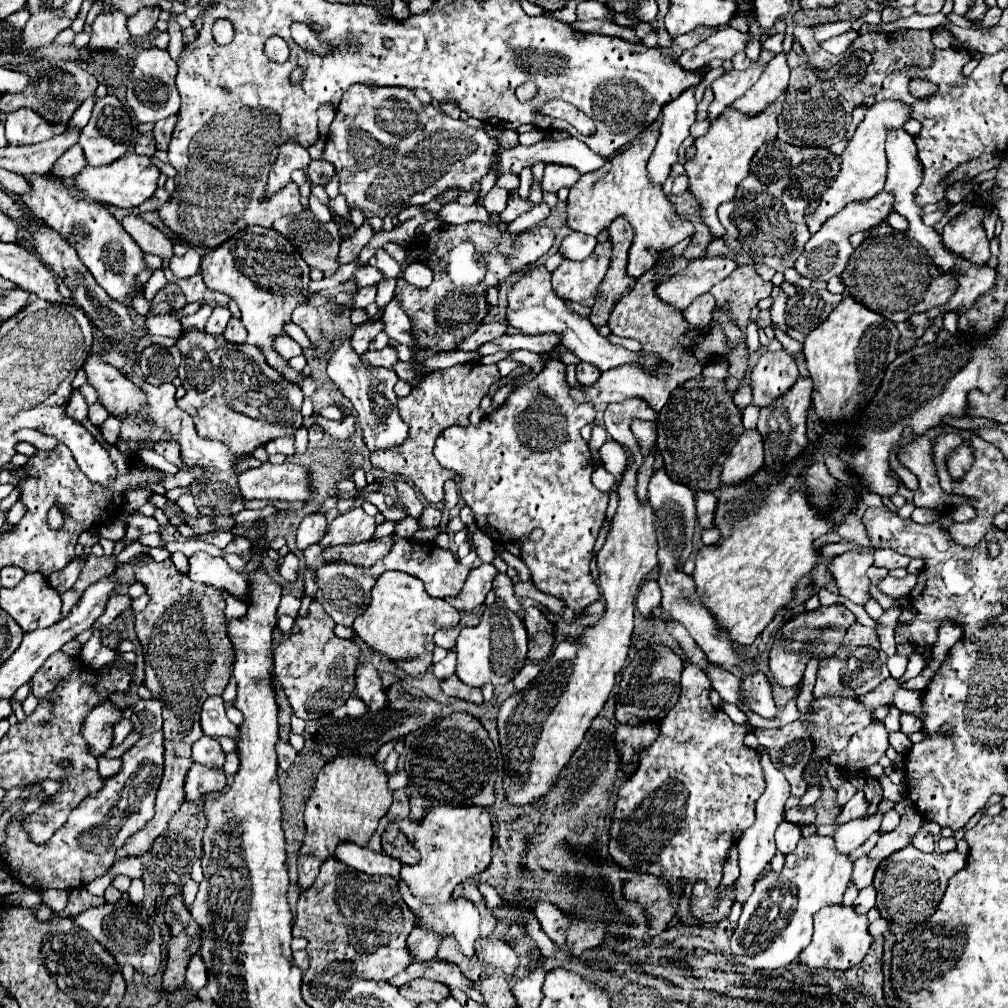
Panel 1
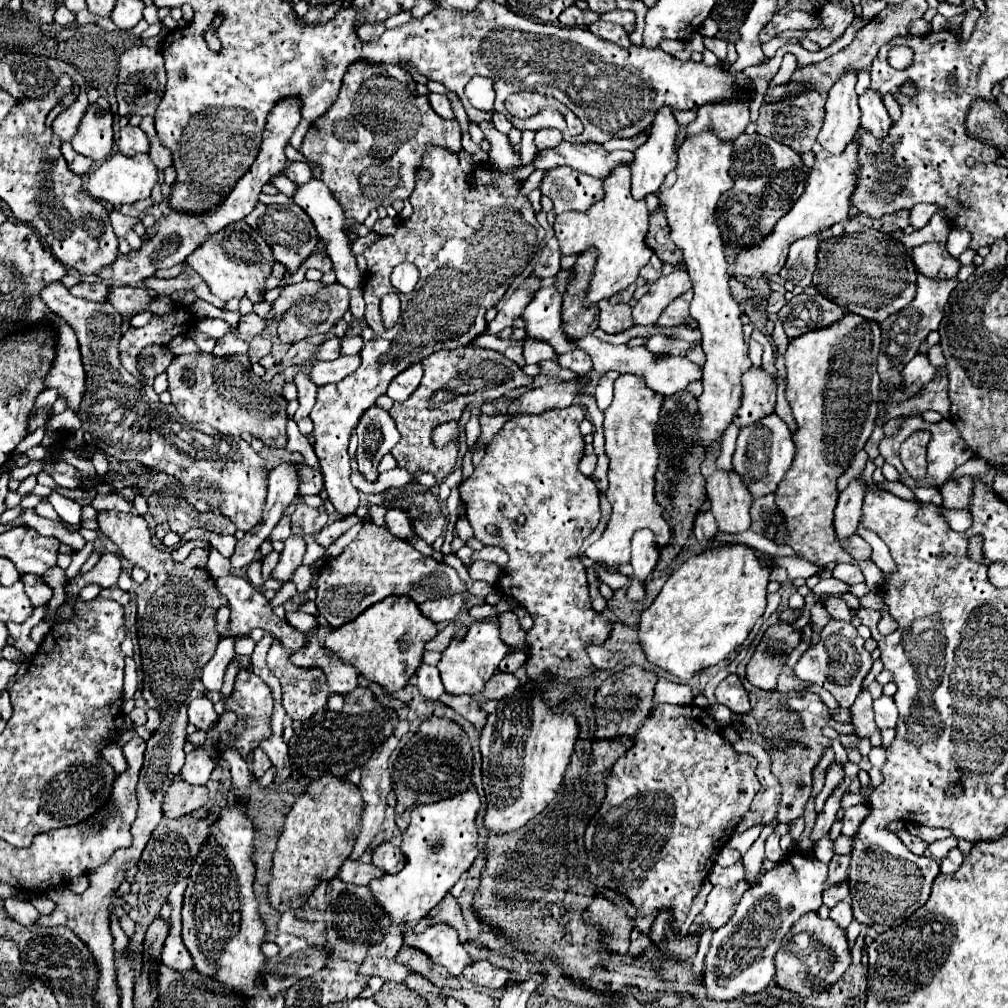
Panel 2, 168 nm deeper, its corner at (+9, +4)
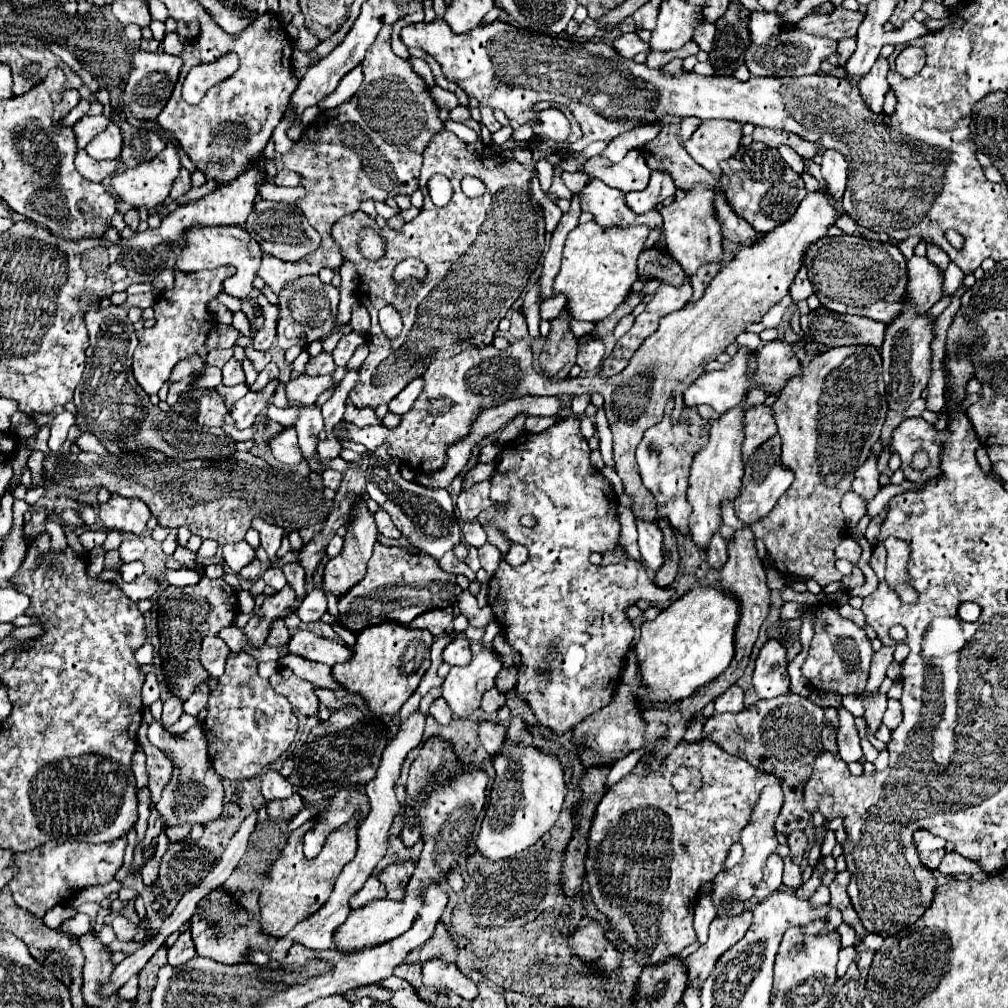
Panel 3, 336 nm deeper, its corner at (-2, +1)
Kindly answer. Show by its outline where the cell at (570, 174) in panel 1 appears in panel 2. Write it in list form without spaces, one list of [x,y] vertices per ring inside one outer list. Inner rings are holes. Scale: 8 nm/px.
[[[568,166],[548,170],[540,182],[540,192],[552,198],[556,214],[566,210],[586,210],[592,206],[592,202],[604,196],[598,178],[576,172]]]

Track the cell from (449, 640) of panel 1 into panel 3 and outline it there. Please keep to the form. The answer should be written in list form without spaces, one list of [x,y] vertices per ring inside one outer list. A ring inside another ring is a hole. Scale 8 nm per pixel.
[[[463,635],[455,637],[455,639],[445,647],[445,651],[443,651],[443,661],[449,663],[449,665],[459,665],[459,667],[467,665],[467,663],[471,661],[469,641],[467,641]]]

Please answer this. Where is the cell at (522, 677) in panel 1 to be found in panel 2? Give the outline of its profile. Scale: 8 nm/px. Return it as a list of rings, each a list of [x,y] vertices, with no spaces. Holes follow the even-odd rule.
[[[496,672],[496,676],[492,676],[492,680],[488,680],[488,684],[482,690],[482,696],[488,700],[500,700],[504,696],[508,696],[508,692],[518,688],[518,678],[514,674],[508,672]]]

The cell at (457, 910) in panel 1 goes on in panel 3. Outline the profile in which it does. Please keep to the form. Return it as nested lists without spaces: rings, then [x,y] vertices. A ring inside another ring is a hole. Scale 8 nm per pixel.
[[[431,959],[423,965],[423,985],[439,993],[457,993],[465,1001],[477,999],[477,985],[465,977],[455,965],[447,965],[439,959]]]

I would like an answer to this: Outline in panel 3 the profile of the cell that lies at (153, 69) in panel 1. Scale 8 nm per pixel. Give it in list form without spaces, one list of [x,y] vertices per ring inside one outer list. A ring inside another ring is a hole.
[[[137,51],[133,55],[131,63],[131,75],[125,85],[125,101],[129,103],[135,119],[155,119],[161,109],[165,107],[167,99],[171,97],[171,91],[177,83],[179,71],[183,67],[183,61],[175,55],[167,53],[147,53],[147,51]]]

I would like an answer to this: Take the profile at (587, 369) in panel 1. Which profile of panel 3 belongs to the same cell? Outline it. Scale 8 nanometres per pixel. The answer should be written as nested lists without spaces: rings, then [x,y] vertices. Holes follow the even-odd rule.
[[[583,335],[579,339],[579,347],[577,347],[577,365],[583,371],[599,369],[603,353],[605,353],[605,347],[603,347],[603,341],[599,337]]]

